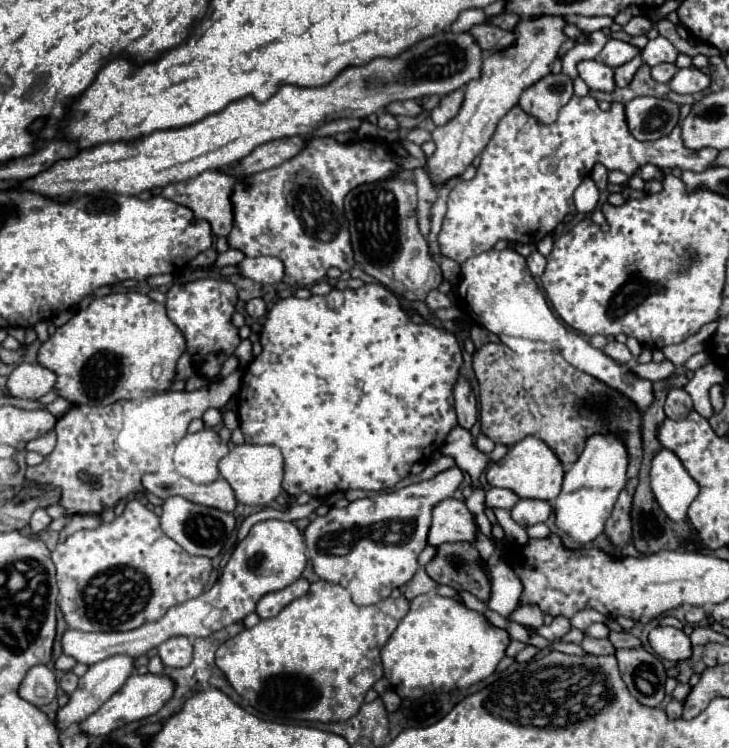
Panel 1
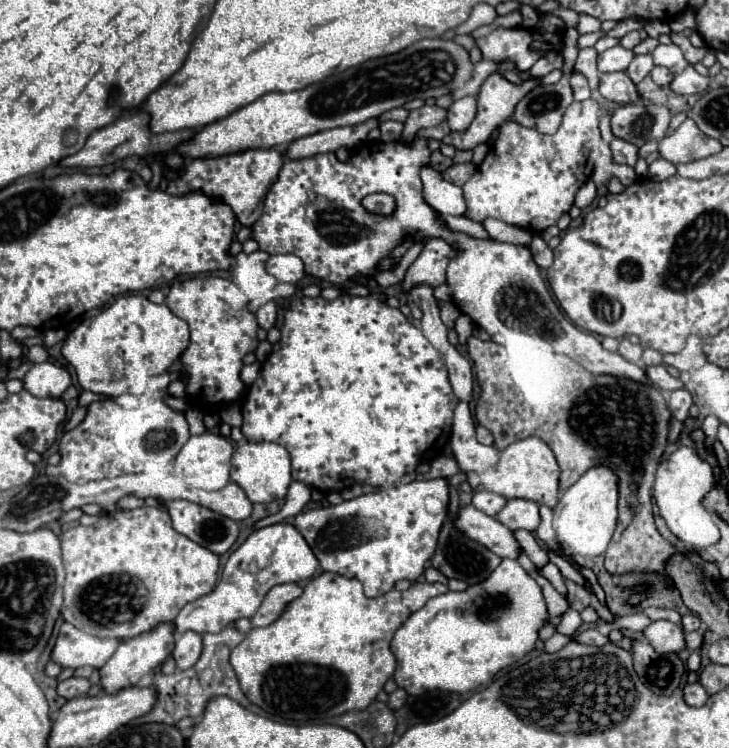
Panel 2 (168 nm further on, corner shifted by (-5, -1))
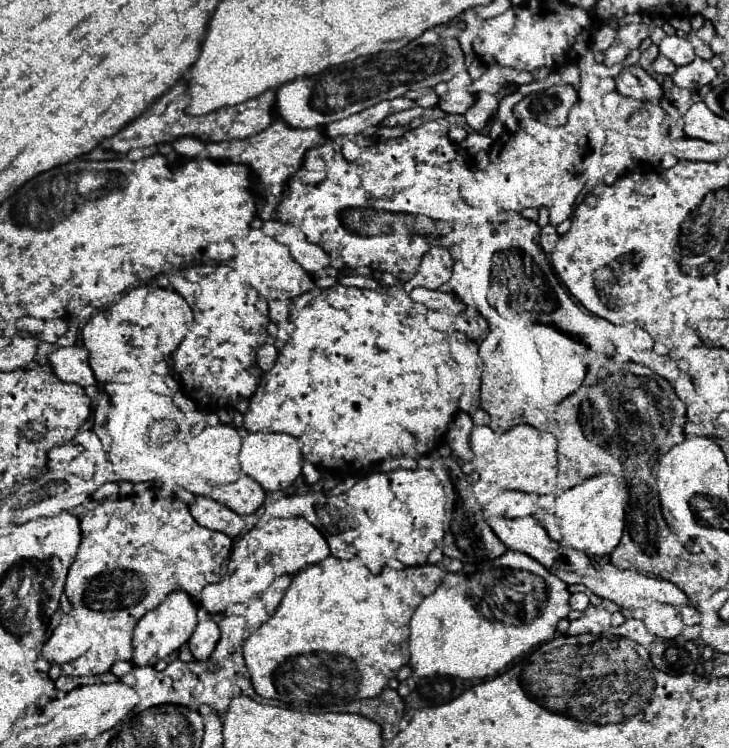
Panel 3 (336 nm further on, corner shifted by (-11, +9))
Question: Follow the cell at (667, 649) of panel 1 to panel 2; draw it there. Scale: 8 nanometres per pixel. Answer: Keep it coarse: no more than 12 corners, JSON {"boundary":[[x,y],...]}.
{"boundary":[[652,621],[642,633],[658,653],[686,647],[684,631]]}

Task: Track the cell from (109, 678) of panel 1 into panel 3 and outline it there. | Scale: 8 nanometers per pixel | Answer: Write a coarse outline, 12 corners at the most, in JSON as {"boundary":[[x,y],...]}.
{"boundary":[[176,591],[132,635],[132,667],[154,665],[196,627],[194,601]]}

